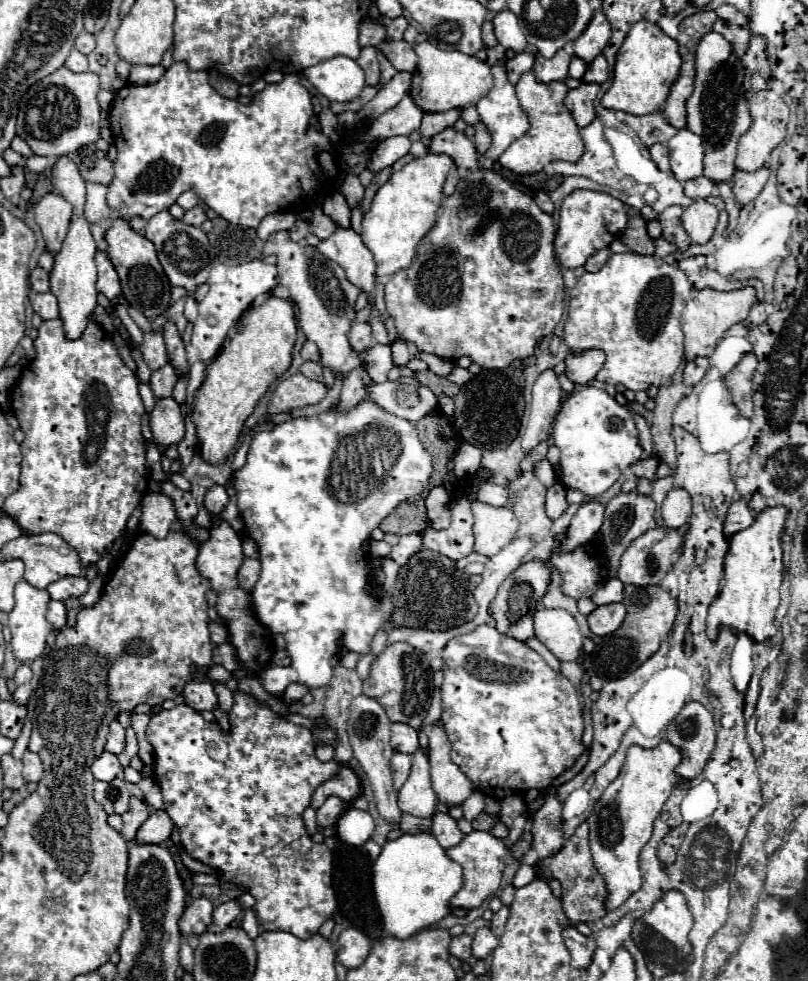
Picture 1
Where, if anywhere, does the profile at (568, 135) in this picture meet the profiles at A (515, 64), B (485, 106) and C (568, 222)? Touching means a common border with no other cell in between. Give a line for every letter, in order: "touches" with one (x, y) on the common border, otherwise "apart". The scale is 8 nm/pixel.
A: touches (521, 75)
B: touches (527, 118)
C: apart

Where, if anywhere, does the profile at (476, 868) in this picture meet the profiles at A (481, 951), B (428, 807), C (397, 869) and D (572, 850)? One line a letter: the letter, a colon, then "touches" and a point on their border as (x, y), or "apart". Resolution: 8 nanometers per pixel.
A: apart
B: apart
C: touches (462, 876)
D: apart

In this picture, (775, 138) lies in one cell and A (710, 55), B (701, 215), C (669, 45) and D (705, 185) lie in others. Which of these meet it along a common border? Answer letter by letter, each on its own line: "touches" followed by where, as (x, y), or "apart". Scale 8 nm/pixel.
A: touches (743, 134)
B: apart
C: apart
D: apart

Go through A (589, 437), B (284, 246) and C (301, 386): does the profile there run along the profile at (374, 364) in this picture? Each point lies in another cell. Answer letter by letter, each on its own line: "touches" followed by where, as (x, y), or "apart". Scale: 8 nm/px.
A: apart
B: touches (363, 360)
C: apart

